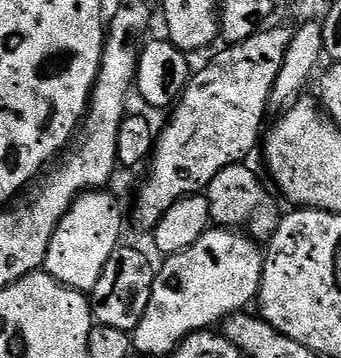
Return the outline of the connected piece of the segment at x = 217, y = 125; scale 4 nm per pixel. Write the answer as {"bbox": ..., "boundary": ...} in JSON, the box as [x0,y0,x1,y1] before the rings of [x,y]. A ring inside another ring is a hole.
{"bbox":[136,26,293,230],"boundary":[[[274,26],[260,30],[242,43],[225,46],[204,69],[191,74],[188,86],[171,110],[173,113],[168,126],[159,130],[156,148],[153,149],[150,164],[147,166],[148,178],[141,183],[140,194],[136,197],[136,221],[142,228],[155,230],[162,215],[166,215],[166,211],[170,211],[170,207],[178,203],[178,199],[207,190],[218,171],[247,162],[252,148],[255,145],[257,148],[265,128],[264,112],[270,109],[272,84],[278,77],[293,35],[291,28]]]}

